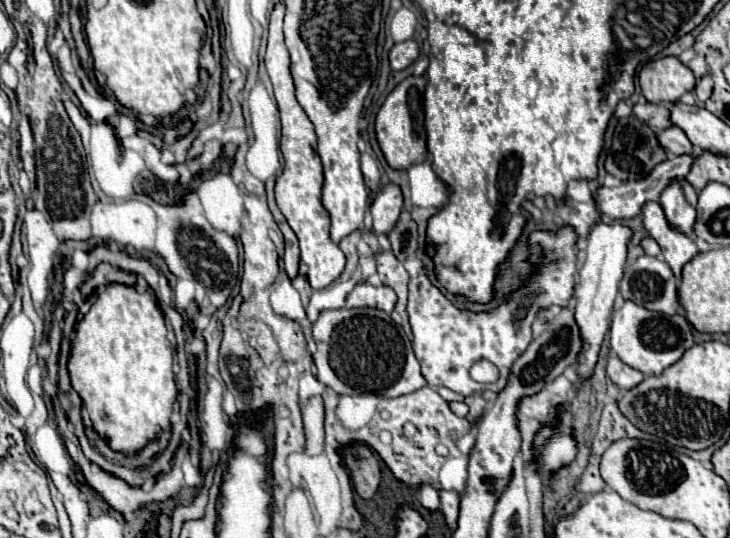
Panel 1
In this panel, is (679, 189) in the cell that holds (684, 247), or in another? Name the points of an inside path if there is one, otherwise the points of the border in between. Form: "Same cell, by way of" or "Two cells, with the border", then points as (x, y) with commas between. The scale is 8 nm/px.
Two cells, with the border (659, 202), (665, 212), (667, 221), (675, 229), (679, 229), (679, 231), (687, 235), (693, 235)

